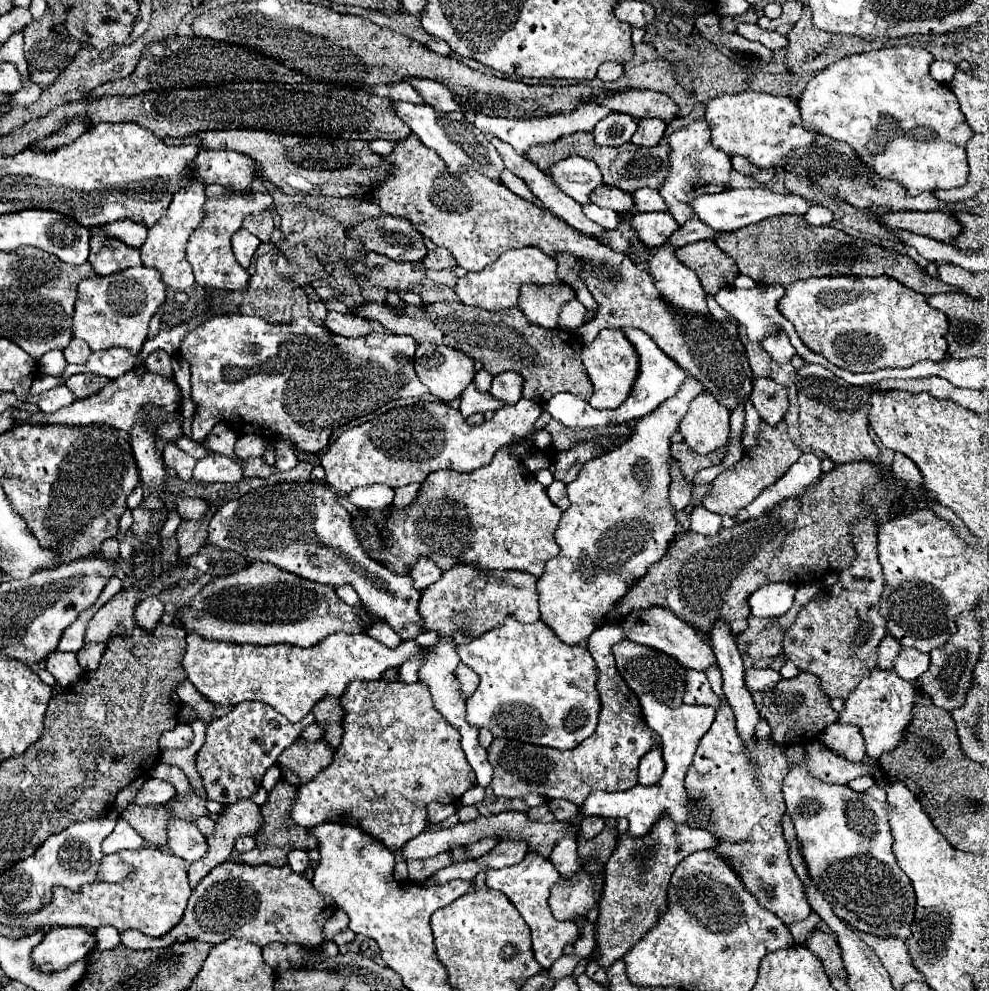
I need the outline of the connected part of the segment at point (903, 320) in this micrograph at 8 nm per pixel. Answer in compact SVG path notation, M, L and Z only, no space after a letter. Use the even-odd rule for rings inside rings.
M812 277L806 281L794 281L794 285L786 287L778 309L794 325L796 333L810 351L824 355L830 363L850 373L910 367L924 359L942 361L948 353L948 343L944 339L948 331L948 317L930 307L924 295L890 277Z

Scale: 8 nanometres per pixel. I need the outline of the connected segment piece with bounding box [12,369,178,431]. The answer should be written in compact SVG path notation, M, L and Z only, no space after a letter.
M128 371L126 375L110 381L98 395L92 395L88 399L80 399L80 401L74 401L72 405L68 407L62 407L54 413L28 413L24 409L12 409L12 419L14 423L34 423L34 425L48 425L48 423L66 423L66 425L90 425L90 423L100 423L100 425L110 425L114 429L120 429L120 431L130 431L130 427L138 421L138 411L146 405L146 403L152 403L156 407L162 407L164 413L160 415L158 423L160 425L164 419L168 417L174 417L176 415L176 409L178 409L178 389L176 389L176 383L174 381L168 381L166 377L160 377L160 375L152 375L148 371L144 371L144 375L140 377L138 373Z

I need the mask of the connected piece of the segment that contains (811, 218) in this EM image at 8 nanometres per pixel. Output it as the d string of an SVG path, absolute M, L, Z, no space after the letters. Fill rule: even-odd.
M814 205L814 207L804 215L804 219L806 219L810 225L830 225L833 217L832 211L826 209L824 205Z

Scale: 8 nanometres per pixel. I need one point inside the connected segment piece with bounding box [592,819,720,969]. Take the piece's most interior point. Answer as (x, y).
(634, 897)

